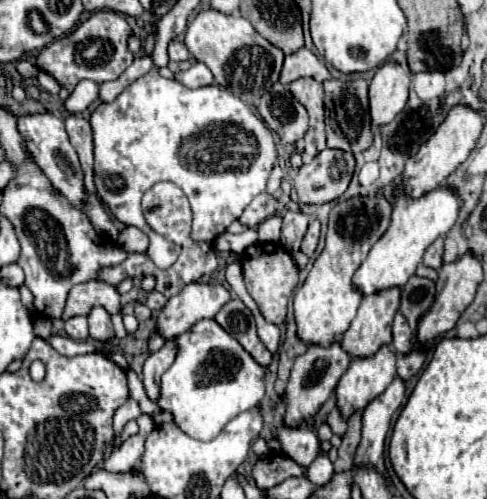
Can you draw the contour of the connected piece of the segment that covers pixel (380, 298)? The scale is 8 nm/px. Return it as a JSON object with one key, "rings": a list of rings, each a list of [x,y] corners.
{"rings":[[[399,288],[365,296],[351,326],[343,334],[343,350],[353,358],[373,356],[381,346],[391,344],[391,322],[399,310]]]}

